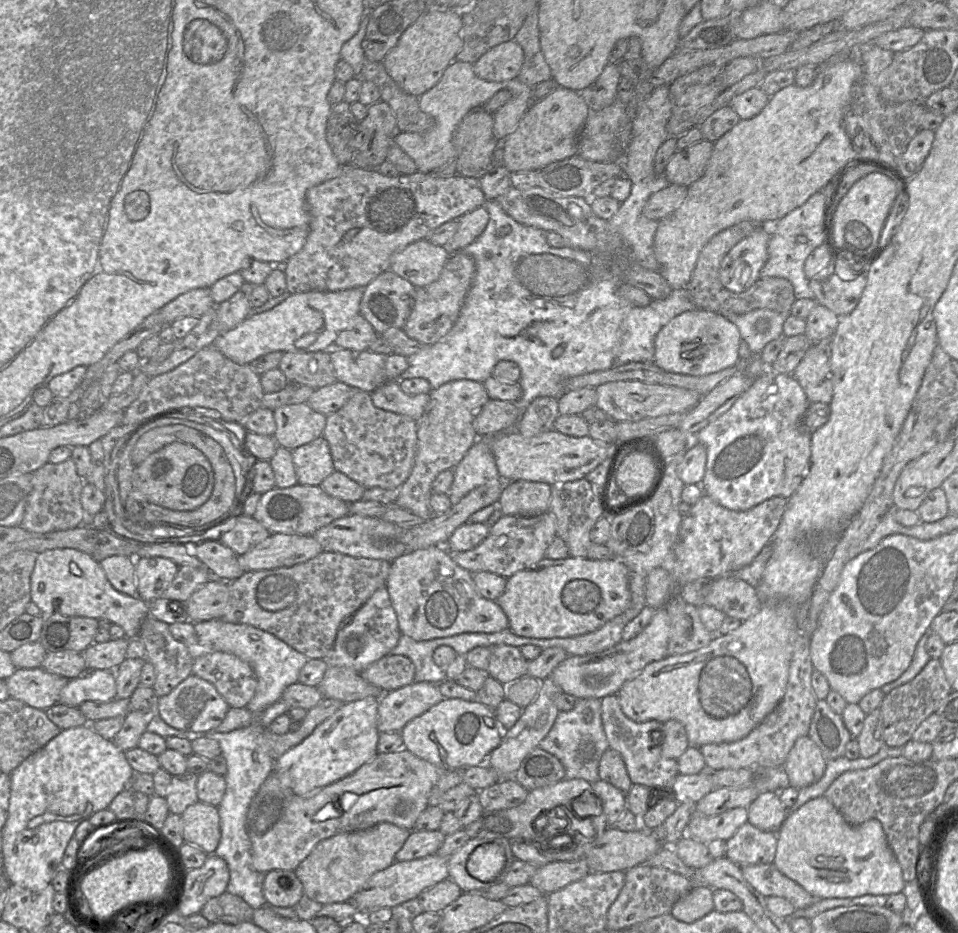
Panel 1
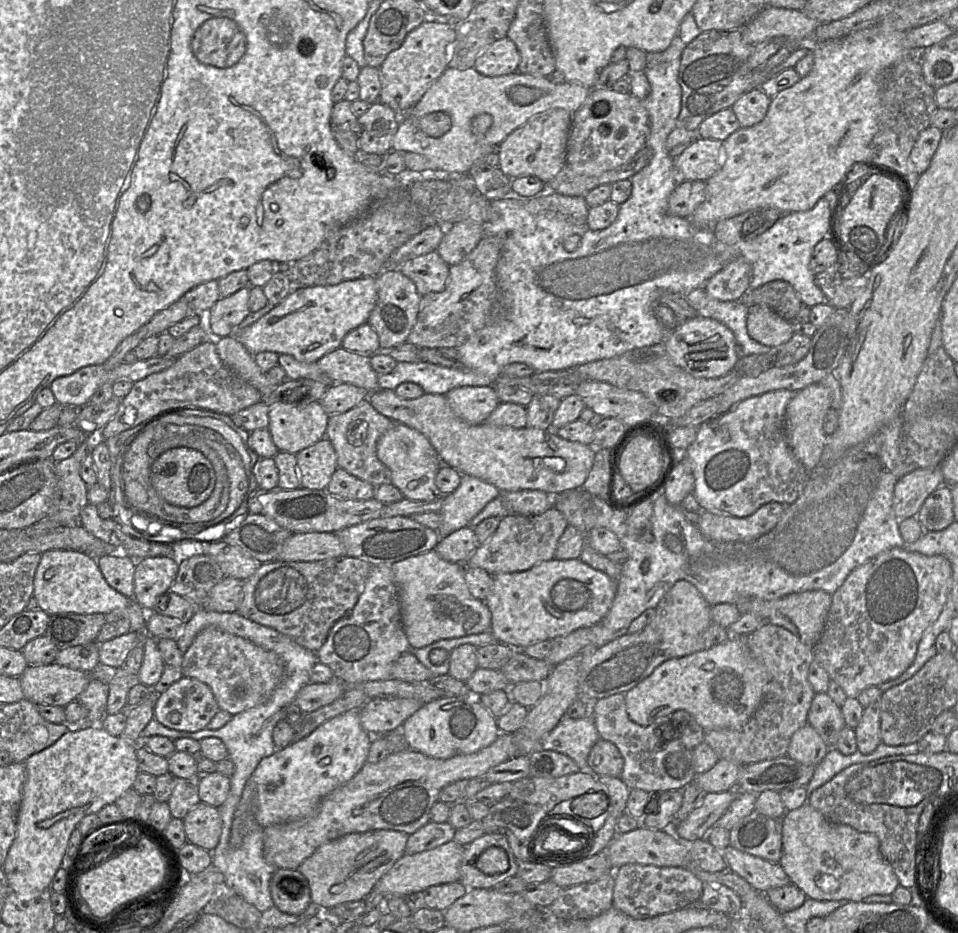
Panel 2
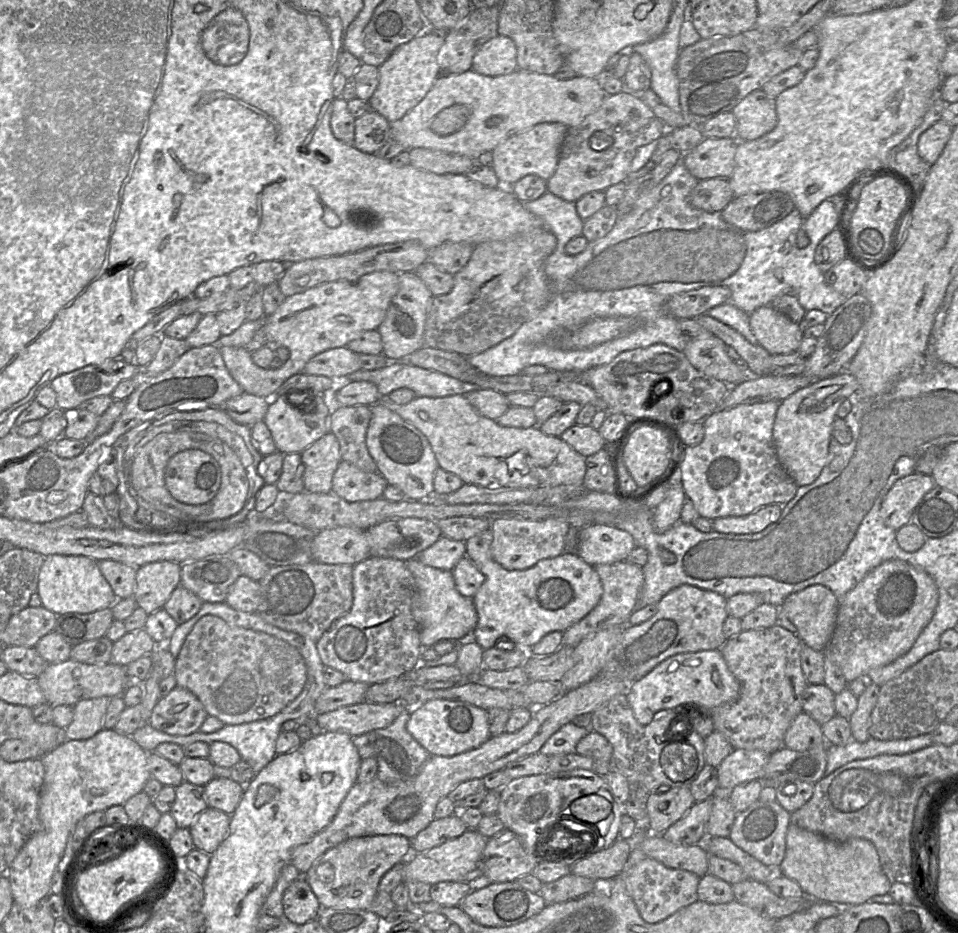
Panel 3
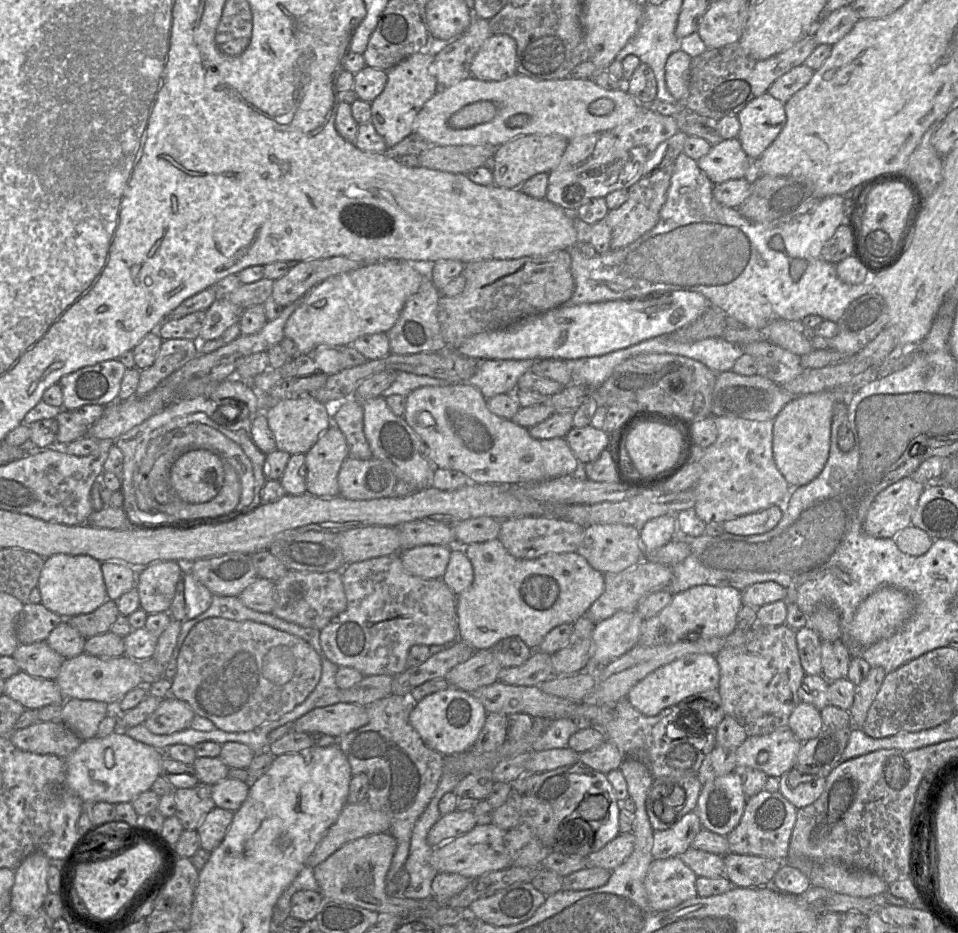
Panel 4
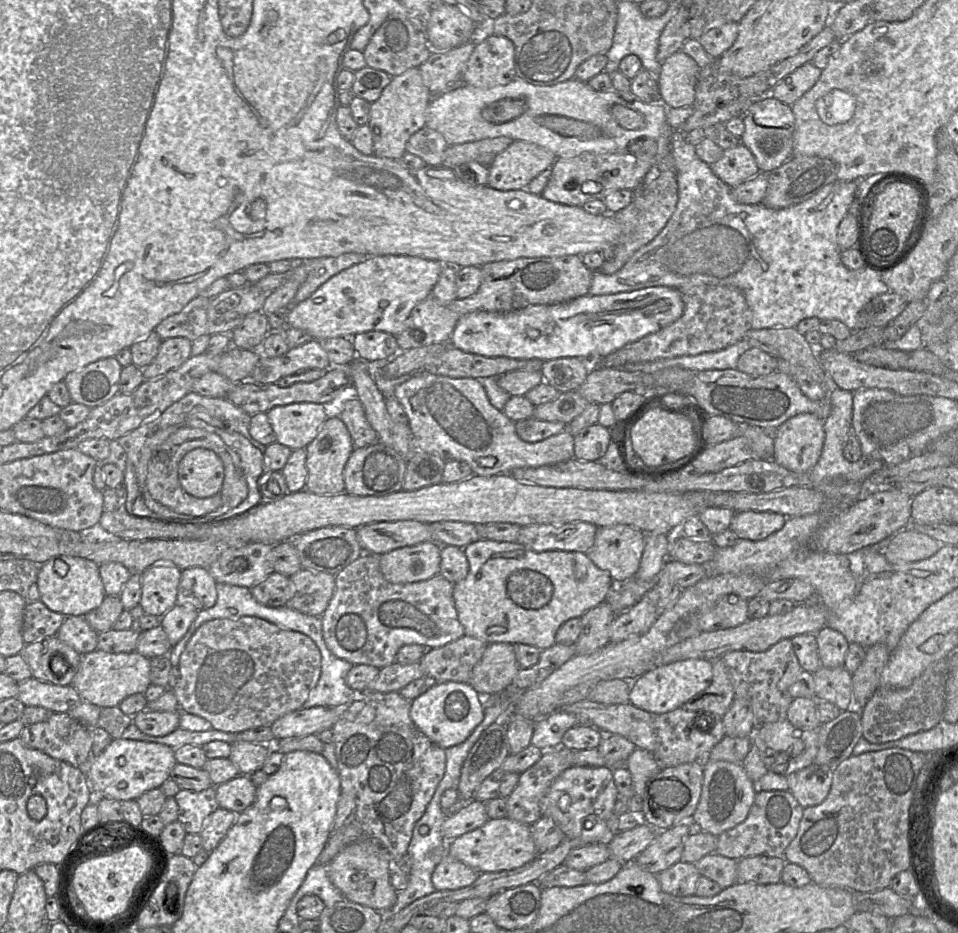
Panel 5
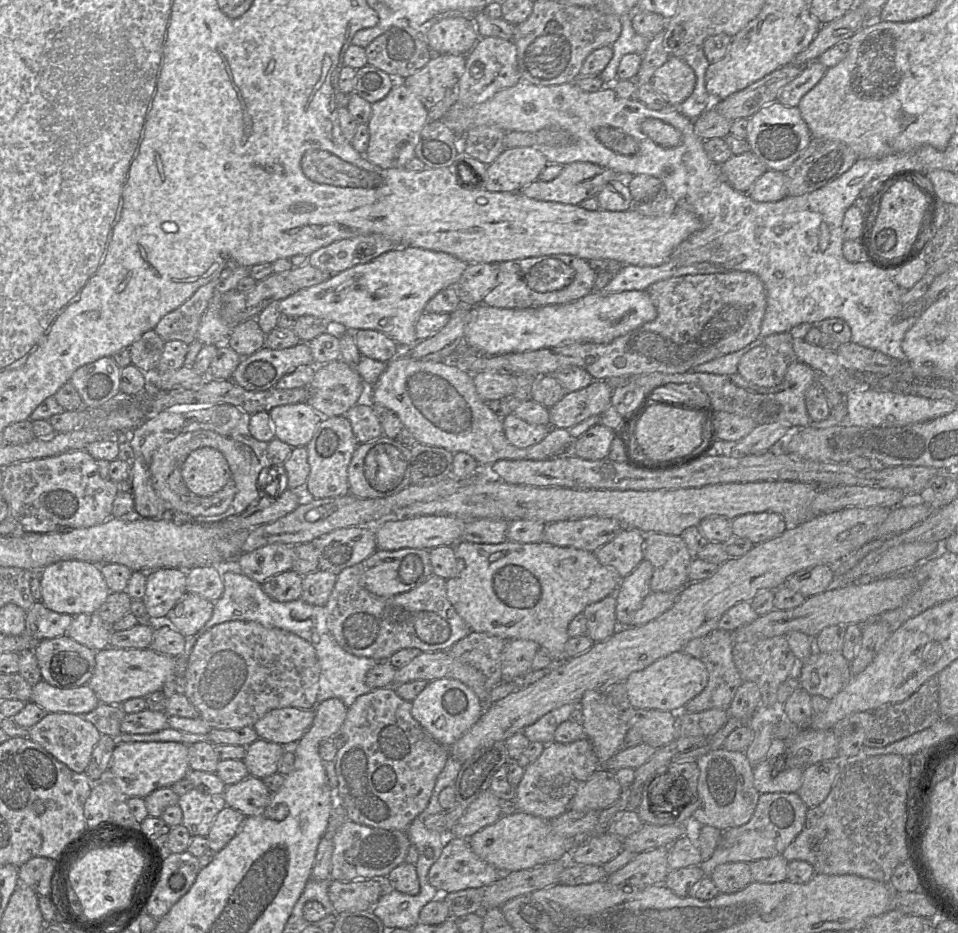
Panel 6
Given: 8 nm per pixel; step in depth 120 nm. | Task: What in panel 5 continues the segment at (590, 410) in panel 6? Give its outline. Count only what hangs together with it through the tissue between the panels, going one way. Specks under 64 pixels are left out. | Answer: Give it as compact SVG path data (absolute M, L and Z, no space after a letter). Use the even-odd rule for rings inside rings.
M578 391L560 393L556 399L535 406L533 418L568 425L588 405L589 402Z

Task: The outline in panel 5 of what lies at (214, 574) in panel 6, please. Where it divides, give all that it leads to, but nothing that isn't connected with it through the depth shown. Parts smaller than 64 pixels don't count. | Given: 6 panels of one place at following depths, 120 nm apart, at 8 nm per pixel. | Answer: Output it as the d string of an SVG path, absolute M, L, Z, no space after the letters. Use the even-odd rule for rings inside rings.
M190 567L182 570L176 604L203 610L217 601L217 582L207 568Z

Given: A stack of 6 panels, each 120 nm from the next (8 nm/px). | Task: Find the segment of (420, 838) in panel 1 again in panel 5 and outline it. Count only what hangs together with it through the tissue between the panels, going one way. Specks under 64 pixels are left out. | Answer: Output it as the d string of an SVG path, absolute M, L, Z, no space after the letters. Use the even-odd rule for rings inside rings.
M471 800L458 813L444 819L442 824L443 837L447 841L452 841L481 827L488 820L485 803Z

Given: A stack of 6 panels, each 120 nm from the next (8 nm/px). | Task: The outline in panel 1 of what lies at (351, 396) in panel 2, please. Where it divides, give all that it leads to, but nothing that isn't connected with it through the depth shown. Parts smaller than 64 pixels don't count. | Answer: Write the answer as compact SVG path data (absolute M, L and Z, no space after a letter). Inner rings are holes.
M336 381L331 385L315 389L307 404L316 412L328 416L343 407L353 392L352 387Z

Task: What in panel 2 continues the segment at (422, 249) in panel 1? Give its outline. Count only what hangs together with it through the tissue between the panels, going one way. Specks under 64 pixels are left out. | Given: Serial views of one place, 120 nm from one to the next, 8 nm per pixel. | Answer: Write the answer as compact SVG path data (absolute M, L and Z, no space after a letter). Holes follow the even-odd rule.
M437 251L408 259L398 270L414 282L421 296L442 292L447 286L449 265Z

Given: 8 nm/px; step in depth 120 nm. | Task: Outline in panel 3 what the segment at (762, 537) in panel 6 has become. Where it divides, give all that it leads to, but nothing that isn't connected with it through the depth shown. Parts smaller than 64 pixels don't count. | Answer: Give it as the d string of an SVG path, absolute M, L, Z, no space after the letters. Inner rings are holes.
M771 504L746 516L727 516L712 521L713 531L724 534L753 534L766 529L781 516L784 505Z

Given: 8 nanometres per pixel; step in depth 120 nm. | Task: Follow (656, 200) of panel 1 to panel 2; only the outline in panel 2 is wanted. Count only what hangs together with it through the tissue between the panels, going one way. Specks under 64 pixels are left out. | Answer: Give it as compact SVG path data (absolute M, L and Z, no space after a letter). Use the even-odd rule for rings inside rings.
M685 180L669 196L669 212L675 216L688 218L705 200L705 197L706 181Z

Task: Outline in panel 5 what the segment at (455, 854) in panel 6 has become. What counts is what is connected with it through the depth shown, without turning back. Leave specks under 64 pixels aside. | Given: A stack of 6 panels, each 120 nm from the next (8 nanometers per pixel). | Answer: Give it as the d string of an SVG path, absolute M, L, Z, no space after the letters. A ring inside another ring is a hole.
M448 854L435 867L431 881L437 891L457 890L471 885L479 872Z

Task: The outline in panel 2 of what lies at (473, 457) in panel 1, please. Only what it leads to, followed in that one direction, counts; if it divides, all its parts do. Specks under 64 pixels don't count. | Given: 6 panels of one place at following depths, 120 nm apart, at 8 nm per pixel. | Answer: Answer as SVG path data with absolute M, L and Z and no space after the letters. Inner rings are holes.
M462 474L460 485L454 492L443 497L443 505L437 512L441 517L441 523L435 530L439 539L469 526L472 518L500 495L501 491L493 484Z

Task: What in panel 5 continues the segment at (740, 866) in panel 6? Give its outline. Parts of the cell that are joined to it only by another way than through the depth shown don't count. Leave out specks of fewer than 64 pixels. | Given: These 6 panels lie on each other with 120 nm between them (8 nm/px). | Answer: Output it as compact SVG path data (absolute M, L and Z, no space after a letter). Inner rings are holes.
M716 852L694 863L701 876L716 882L723 889L737 883L737 864L737 860L721 856Z

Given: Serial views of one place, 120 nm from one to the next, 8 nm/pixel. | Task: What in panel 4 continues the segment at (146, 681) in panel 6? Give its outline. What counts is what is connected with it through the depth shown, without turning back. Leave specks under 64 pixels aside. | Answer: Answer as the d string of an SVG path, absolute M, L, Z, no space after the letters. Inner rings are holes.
M87 653L66 658L55 682L66 699L91 699L105 702L110 706L117 706L129 691L143 684L139 661L126 655L100 658Z

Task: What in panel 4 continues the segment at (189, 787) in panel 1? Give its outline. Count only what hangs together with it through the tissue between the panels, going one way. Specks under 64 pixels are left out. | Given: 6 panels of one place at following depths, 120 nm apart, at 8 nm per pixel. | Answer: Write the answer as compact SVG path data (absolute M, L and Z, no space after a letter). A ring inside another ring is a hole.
M199 782L191 788L175 789L175 816L184 830L195 830L203 818L215 807L211 785Z

